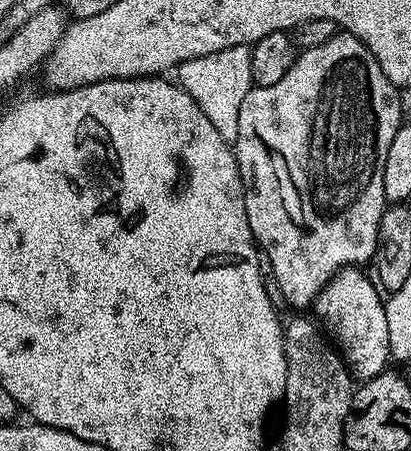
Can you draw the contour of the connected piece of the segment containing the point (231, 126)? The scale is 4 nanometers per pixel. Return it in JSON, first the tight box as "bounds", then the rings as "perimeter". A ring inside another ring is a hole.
{"bounds":[175,45,254,143],"perimeter":[[[247,45],[230,47],[226,51],[211,53],[198,59],[190,59],[186,63],[176,66],[175,80],[202,107],[206,119],[222,139],[234,143],[238,139],[238,111],[242,107],[242,99],[254,88],[250,75],[250,57],[252,50]]]}

